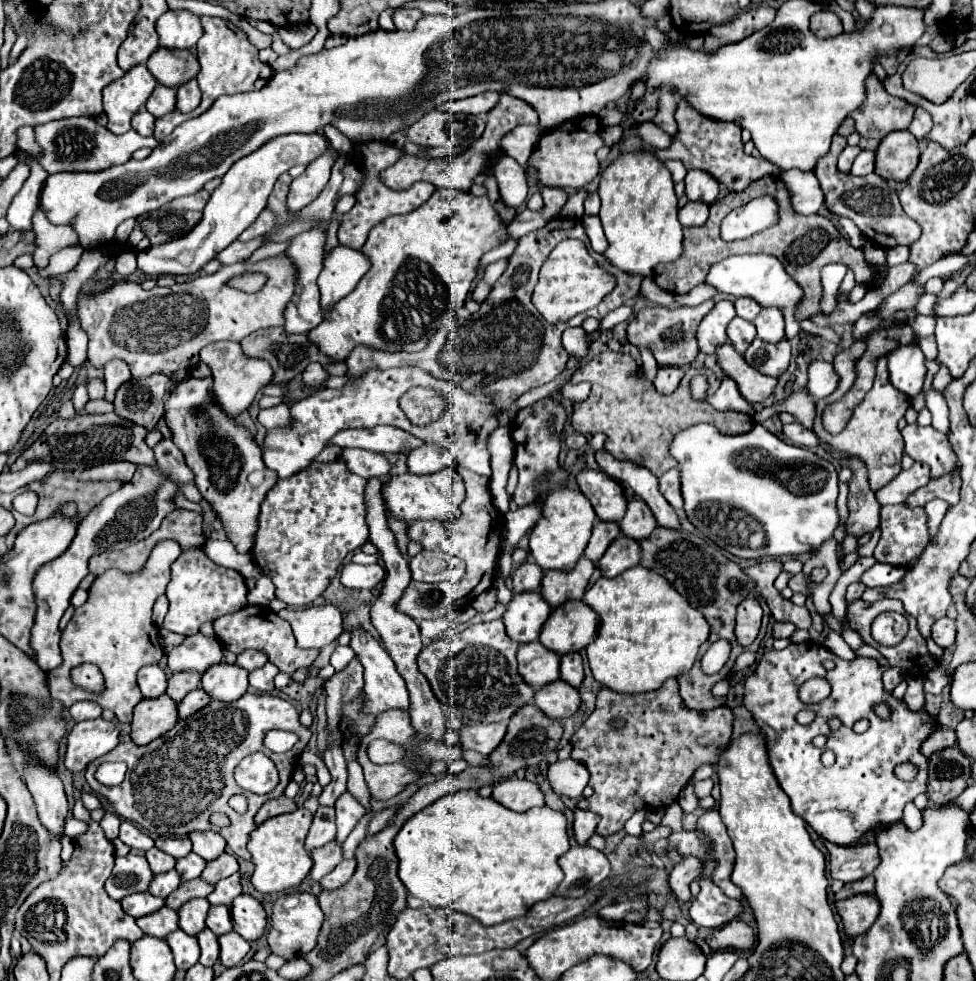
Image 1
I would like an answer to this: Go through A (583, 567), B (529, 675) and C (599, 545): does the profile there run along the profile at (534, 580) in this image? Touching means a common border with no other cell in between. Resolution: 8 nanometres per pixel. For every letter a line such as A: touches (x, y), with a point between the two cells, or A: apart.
A: touches (541, 581)
B: apart
C: apart

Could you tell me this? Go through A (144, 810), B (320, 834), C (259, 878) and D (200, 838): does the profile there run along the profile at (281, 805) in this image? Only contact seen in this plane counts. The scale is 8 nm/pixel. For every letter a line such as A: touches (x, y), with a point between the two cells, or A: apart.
A: touches (262, 805)
B: apart
C: touches (276, 815)
D: apart

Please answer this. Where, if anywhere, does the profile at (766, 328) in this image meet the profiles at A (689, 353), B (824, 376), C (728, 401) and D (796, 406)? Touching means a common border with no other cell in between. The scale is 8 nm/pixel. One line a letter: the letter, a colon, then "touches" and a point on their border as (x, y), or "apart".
A: apart
B: apart
C: apart
D: apart

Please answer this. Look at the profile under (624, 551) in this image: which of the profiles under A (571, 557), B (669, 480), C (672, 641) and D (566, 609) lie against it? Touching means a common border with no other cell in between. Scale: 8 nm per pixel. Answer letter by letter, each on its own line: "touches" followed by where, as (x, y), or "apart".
A: apart
B: apart
C: touches (621, 572)
D: apart

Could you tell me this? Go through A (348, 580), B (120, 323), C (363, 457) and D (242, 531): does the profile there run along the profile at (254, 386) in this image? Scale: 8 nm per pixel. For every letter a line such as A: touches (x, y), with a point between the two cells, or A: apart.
A: apart
B: touches (215, 341)
C: apart
D: touches (217, 404)

